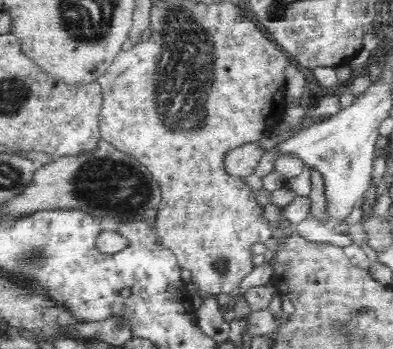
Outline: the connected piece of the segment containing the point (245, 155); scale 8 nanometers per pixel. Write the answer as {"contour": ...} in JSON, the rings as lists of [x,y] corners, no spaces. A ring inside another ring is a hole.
{"contour":[[[256,142],[231,149],[224,159],[224,172],[228,176],[245,179],[255,172],[264,153],[260,143]]]}

